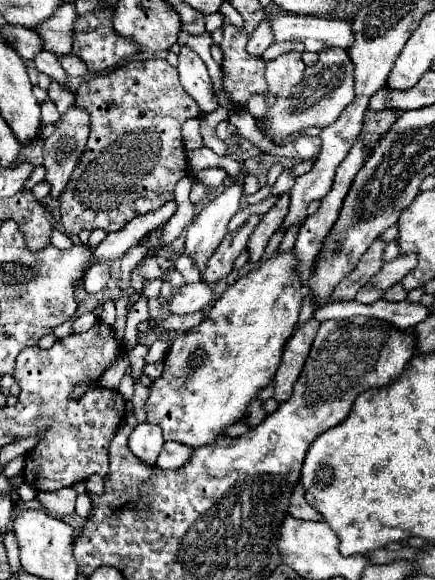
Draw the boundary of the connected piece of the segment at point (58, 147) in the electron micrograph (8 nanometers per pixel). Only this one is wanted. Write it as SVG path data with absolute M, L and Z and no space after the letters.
M72 107L56 125L56 131L44 139L44 181L50 185L50 197L64 191L80 155L84 153L90 131L90 119L84 109Z

